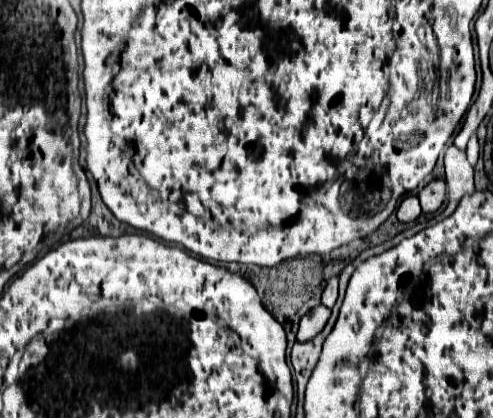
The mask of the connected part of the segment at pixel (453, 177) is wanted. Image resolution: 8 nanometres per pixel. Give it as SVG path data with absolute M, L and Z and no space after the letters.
M454 144L448 146L444 154L444 166L446 166L446 186L448 186L448 204L438 214L438 220L448 218L462 196L474 192L474 168L466 160L466 152L456 148Z

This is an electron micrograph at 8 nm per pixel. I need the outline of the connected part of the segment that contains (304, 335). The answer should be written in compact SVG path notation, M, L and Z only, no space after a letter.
M322 304L316 306L314 310L310 310L306 316L302 316L300 320L300 328L296 334L296 340L312 340L316 334L322 332L322 328L326 326L330 318L330 310L324 308Z

